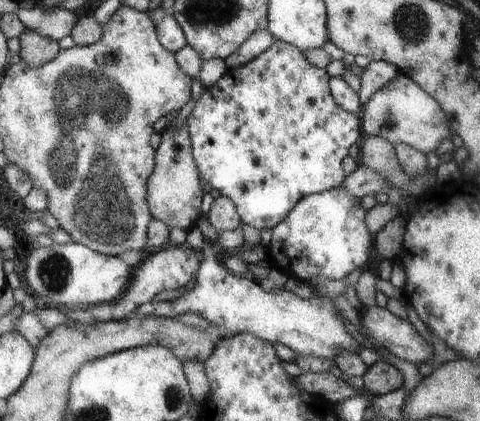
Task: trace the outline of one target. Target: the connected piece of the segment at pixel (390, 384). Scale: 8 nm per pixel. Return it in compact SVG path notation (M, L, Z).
M378 358L377 362L369 365L362 374L364 390L371 394L382 395L402 386L401 374L389 362Z

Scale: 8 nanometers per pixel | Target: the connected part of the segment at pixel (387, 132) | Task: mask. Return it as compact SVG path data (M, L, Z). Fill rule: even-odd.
M397 74L367 98L358 115L363 135L379 136L392 145L407 144L424 155L434 152L443 138L449 139L449 126L439 104L407 75Z

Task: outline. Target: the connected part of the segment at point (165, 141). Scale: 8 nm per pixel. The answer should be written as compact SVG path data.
M183 121L179 126L173 126L171 122L160 132L160 136L159 146L154 149L154 167L145 184L145 200L153 218L161 220L167 228L188 231L201 215L199 206L204 193L193 162L187 124Z

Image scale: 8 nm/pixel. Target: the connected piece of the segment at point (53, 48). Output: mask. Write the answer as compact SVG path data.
M24 28L18 36L19 38L19 56L27 66L38 67L49 62L59 52L56 42L43 38L35 32L29 32Z

